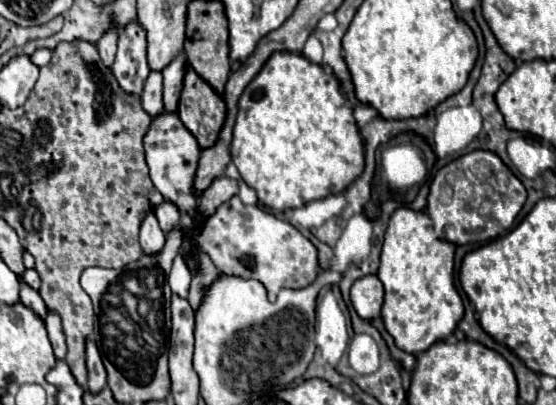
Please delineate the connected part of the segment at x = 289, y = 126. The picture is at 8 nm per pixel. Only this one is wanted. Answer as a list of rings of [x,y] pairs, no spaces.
[[[275,52],[239,98],[239,114],[233,128],[231,158],[243,182],[257,192],[263,206],[273,210],[301,208],[307,202],[343,192],[363,172],[363,140],[353,109],[345,106],[339,82],[323,66],[311,64],[301,54]]]

